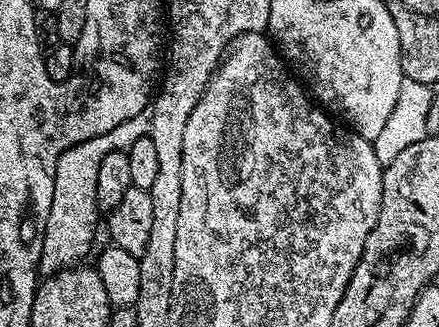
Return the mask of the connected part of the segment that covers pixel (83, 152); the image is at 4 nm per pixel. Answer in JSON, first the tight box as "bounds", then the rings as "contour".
{"bounds":[39,111,151,277],"contour":[[[144,111],[133,115],[121,127],[113,127],[113,131],[105,131],[105,135],[97,135],[85,143],[77,143],[69,147],[57,159],[57,171],[53,179],[53,203],[49,207],[49,219],[43,232],[43,254],[39,260],[39,273],[43,277],[51,277],[63,269],[84,260],[83,257],[91,249],[91,240],[95,237],[95,228],[100,228],[101,214],[97,203],[97,167],[101,167],[101,159],[109,155],[109,151],[124,151],[137,139],[148,136],[151,132],[151,114]]]}

